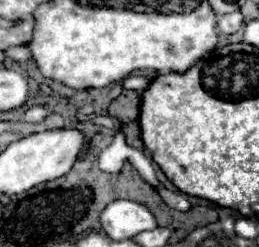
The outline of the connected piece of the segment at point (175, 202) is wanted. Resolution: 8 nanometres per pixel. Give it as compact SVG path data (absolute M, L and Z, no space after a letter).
M162 183L156 187L156 191L158 191L158 195L166 201L168 207L178 209L178 211L188 211L188 209L190 209L190 201L188 201L188 197L186 197L184 193L170 191L170 189L166 189Z

